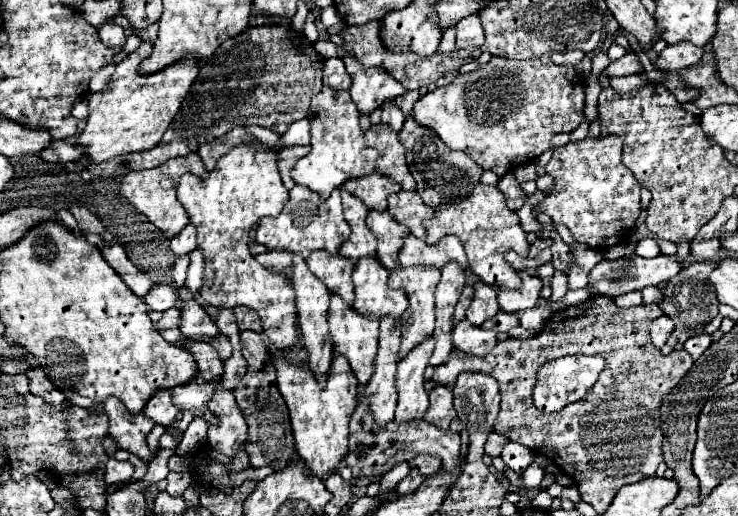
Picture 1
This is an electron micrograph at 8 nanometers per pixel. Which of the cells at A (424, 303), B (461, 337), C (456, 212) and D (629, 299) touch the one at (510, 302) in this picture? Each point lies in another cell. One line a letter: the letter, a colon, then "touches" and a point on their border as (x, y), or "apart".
A: apart
B: apart
C: touches (512, 287)
D: apart

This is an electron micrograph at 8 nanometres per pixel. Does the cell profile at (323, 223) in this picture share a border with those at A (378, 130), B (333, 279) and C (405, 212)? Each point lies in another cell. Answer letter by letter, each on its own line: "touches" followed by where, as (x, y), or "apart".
A: apart
B: touches (321, 248)
C: apart

